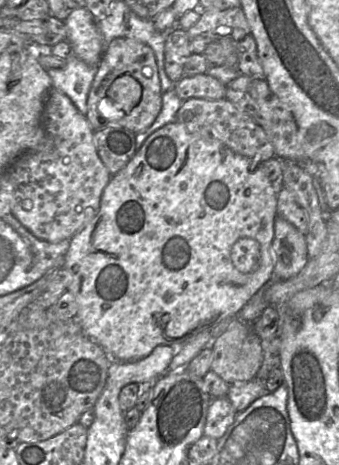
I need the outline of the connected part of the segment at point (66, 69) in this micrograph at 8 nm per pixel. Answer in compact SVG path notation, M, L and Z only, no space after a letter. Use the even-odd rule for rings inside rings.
M70 53L61 68L48 69L52 88L67 95L80 113L87 113L87 98L99 66L86 64Z

